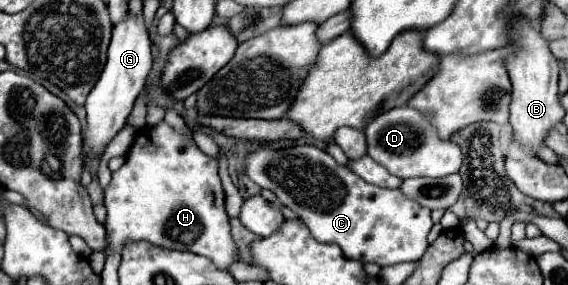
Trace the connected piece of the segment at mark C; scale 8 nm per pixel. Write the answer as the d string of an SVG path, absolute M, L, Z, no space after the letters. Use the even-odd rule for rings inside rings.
M300 144L278 150L262 148L250 154L246 164L246 174L260 188L272 190L284 206L292 208L318 242L338 244L346 258L354 258L360 262L374 262L378 266L390 266L398 262L416 262L426 252L428 246L426 236L432 228L430 208L424 208L416 200L410 200L402 190L386 190L376 184L368 184L366 180L356 176L350 168L336 164L336 160L328 152L312 144Z

